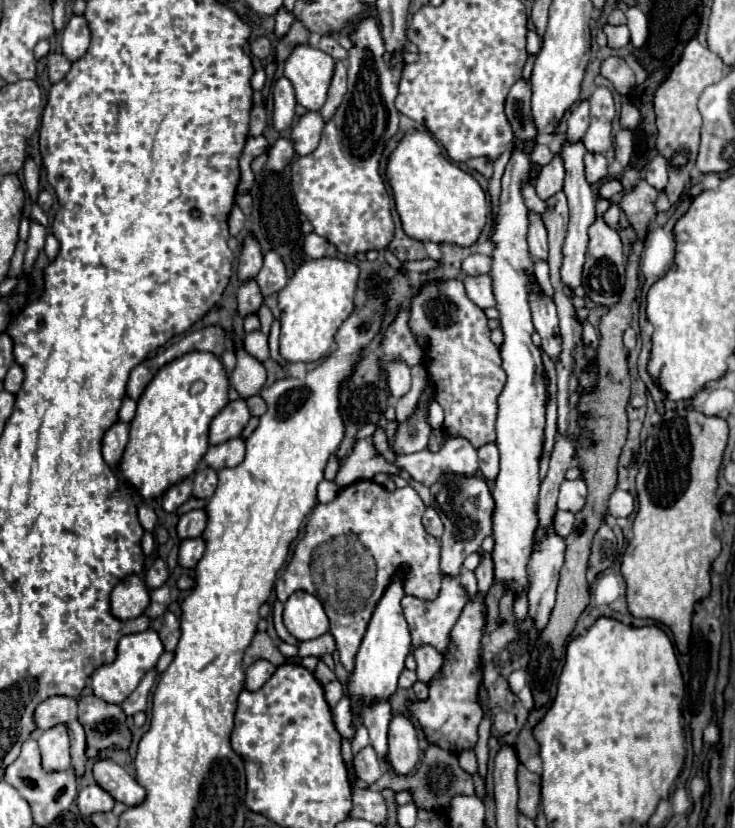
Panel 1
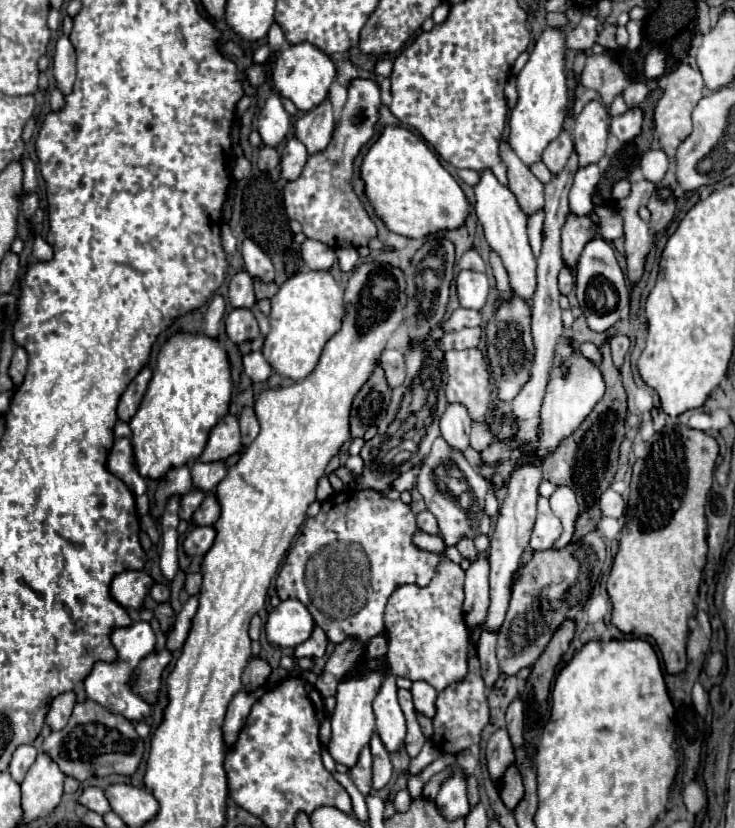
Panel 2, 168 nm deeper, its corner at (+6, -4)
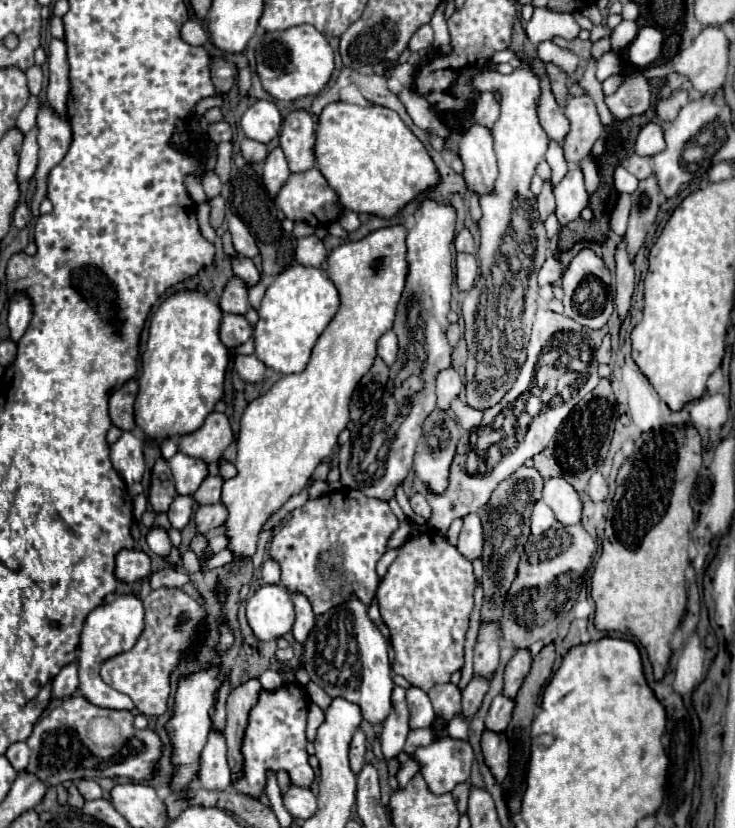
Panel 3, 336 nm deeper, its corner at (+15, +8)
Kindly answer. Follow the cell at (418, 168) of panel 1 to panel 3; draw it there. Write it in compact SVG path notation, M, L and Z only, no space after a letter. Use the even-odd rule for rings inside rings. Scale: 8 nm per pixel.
M333 102L325 106L317 120L313 154L315 154L315 164L319 172L325 176L327 184L335 190L341 206L357 214L365 212L365 214L375 214L381 218L393 218L417 194L425 192L427 188L439 182L437 168L431 156L427 154L425 146L405 126L399 114L385 106L375 106L375 104L357 106L357 104L347 104L347 102Z

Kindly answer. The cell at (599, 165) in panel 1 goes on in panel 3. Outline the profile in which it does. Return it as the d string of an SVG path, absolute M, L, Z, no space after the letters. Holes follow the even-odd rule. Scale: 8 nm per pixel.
M571 166L565 178L555 186L557 200L557 218L561 226L577 220L581 210L589 206L589 194L583 186L583 174L579 168Z

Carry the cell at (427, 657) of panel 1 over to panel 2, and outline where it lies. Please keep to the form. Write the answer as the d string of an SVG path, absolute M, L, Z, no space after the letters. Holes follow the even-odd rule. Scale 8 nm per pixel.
M418 680L418 682L412 682L410 692L412 692L412 696L414 696L414 706L416 706L416 710L432 718L434 712L436 712L436 708L434 708L434 700L436 700L436 696L438 696L436 688L430 686L428 682Z

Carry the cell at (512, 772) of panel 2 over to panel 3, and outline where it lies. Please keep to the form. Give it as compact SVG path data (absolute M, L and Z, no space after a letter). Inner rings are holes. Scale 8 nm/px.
M485 730L481 738L481 750L497 782L503 782L503 778L509 772L509 742L505 732Z

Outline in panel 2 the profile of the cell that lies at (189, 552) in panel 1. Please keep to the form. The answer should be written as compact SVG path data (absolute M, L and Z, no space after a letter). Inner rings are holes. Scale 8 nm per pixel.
M196 526L192 528L188 534L186 534L186 540L184 540L184 552L188 556L202 556L208 552L208 548L212 546L214 542L214 528L212 526Z

